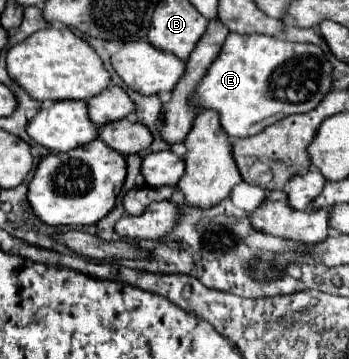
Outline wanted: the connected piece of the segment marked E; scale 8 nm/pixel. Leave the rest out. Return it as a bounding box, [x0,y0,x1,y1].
[192,34,332,138]

